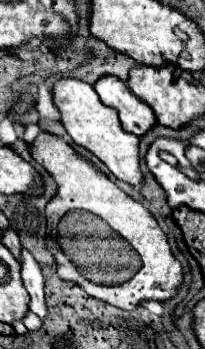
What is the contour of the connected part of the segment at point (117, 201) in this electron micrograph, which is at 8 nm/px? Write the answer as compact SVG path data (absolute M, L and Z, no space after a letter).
M42 131L36 137L36 141L30 145L30 151L32 151L34 159L40 165L44 165L58 183L58 195L46 207L46 219L48 219L48 225L52 229L56 229L56 223L60 223L60 219L66 213L88 211L88 213L104 219L120 237L128 239L128 243L132 243L132 247L136 249L136 253L142 259L142 267L136 273L136 277L132 277L128 283L120 283L116 287L104 287L104 285L98 285L98 283L88 283L88 279L84 279L76 271L76 267L70 259L64 259L62 263L58 263L58 273L60 273L62 279L78 283L92 297L96 297L100 301L106 301L106 303L110 303L118 309L136 309L144 301L152 301L152 299L154 301L168 301L168 299L178 295L178 291L182 287L182 279L184 279L182 263L172 255L166 233L160 229L154 215L142 203L128 197L98 167L94 167L86 159L82 159L64 139L56 137L56 135L50 135L50 133Z

